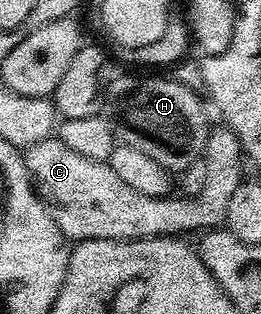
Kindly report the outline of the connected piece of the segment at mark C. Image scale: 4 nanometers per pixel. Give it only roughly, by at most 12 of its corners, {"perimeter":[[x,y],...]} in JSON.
{"perimeter":[[232,128],[206,135],[197,196],[139,194],[56,138],[23,155],[70,241],[220,229],[241,184]]}

